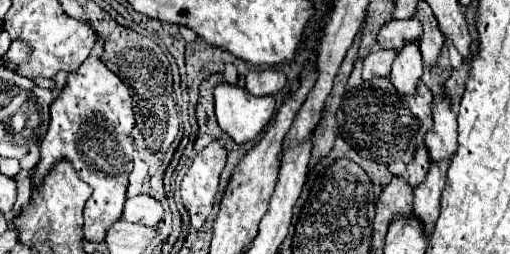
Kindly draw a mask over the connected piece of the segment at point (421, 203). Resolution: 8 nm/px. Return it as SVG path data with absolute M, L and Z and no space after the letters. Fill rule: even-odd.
M444 160L440 164L430 164L430 172L414 190L414 218L418 218L424 226L426 234L432 234L434 224L438 220L438 206L440 206L440 194L446 184L446 170L450 160Z

